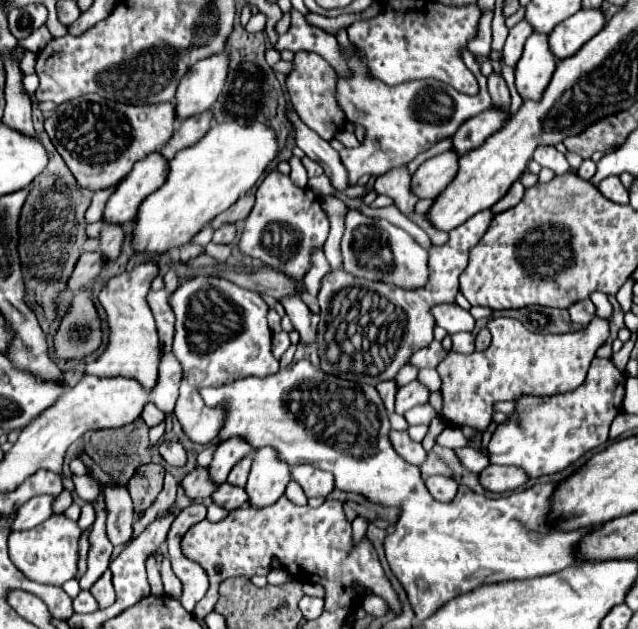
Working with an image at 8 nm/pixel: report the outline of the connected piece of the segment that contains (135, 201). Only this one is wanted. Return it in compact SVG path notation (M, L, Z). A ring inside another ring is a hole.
M158 153L146 155L146 159L138 161L130 175L116 185L114 195L106 203L104 221L106 223L128 223L136 219L136 211L140 203L162 183L166 183L168 161Z

